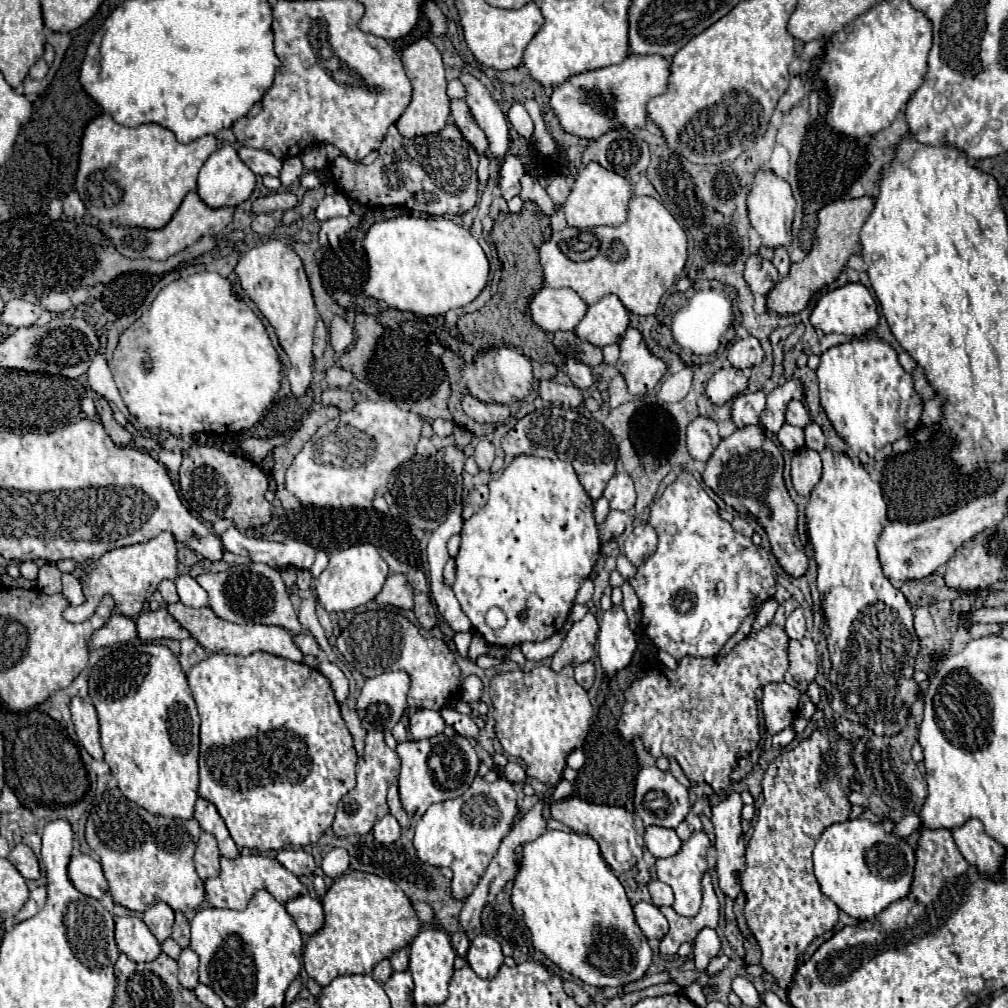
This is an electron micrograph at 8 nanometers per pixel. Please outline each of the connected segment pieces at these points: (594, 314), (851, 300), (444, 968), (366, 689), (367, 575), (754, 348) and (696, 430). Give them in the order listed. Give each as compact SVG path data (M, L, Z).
M606 295L598 303L588 307L588 313L576 327L576 335L596 347L620 343L620 337L628 329L628 311L616 295Z
M848 283L844 287L828 291L818 301L818 305L814 307L814 311L810 315L810 323L814 325L814 329L820 329L824 333L840 333L840 335L848 335L848 337L862 337L878 325L878 307L876 307L874 297L870 295L870 291L864 285Z
M424 929L418 937L410 943L410 973L414 979L414 1003L416 1005L440 1005L448 997L448 983L452 979L456 953L450 945L450 939L444 931L438 929Z
M404 671L366 679L356 703L362 727L366 731L390 731L404 715L408 689L410 677Z
M362 543L362 545L354 545L350 549L344 549L344 551L334 551L330 555L328 567L316 579L318 603L328 613L332 613L332 611L334 613L352 611L352 609L356 609L360 605L366 605L368 601L372 601L380 593L386 577L388 577L388 565L380 557L380 553L378 553L378 549L374 545Z
M746 337L746 339L736 339L730 347L728 347L728 361L736 367L736 369L748 369L754 365L760 365L764 359L764 351L760 347L760 341L754 337Z
M696 417L688 425L688 453L694 461L706 463L720 443L718 427L708 417Z

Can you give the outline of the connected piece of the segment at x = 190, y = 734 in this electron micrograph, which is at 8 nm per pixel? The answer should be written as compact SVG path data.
M124 643L102 657L88 679L88 693L98 711L104 759L118 781L120 791L154 815L190 819L198 799L198 747L200 717L186 675L176 655L160 643Z

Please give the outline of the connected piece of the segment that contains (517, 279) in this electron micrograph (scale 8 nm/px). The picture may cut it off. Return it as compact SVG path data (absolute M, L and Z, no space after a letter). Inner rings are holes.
M528 201L524 205L522 213L518 213L518 215L500 213L500 217L496 219L490 239L492 239L492 243L496 243L498 257L502 261L502 281L498 285L500 301L496 305L496 295L494 295L480 311L462 315L458 319L458 329L465 341L477 351L486 351L504 343L508 347L522 349L526 357L530 357L538 363L554 363L560 367L562 359L564 359L562 353L556 347L552 347L548 335L540 327L534 325L534 321L528 313L528 305L530 305L532 297L544 287L538 247L532 243L532 231L534 231L534 221L536 221L534 211L538 211L538 205Z

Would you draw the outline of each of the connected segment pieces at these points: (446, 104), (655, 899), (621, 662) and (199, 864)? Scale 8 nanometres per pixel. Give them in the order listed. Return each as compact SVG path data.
M427 37L412 43L408 49L402 53L402 63L404 69L412 81L414 95L404 111L404 115L398 119L396 127L404 137L418 137L418 135L430 135L438 133L444 129L448 115L450 115L450 99L446 95L446 75L444 75L444 65L442 65L442 55L438 47Z
M652 879L652 881L648 883L648 889L650 889L650 895L652 895L652 903L654 903L656 907L672 905L672 903L674 903L672 889L670 889L666 883L662 883L662 881L658 881L658 879Z
M612 607L604 613L598 631L598 657L606 679L628 667L636 653L636 637L628 627L628 617L622 607Z
M202 833L198 847L196 847L196 855L194 855L196 873L200 875L202 881L220 875L220 863L218 861L220 861L220 851L218 851L216 837L210 833Z

